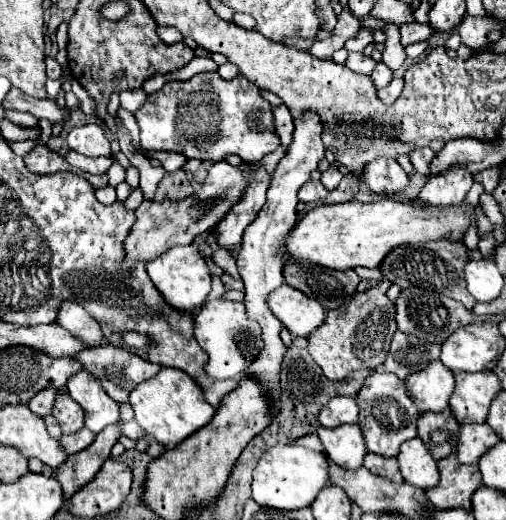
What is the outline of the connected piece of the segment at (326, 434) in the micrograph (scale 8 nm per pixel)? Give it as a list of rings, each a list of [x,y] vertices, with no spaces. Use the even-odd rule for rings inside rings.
[[[339,425],[335,429],[319,427],[317,435],[325,447],[327,457],[343,469],[359,469],[367,455],[363,433],[359,425]]]

